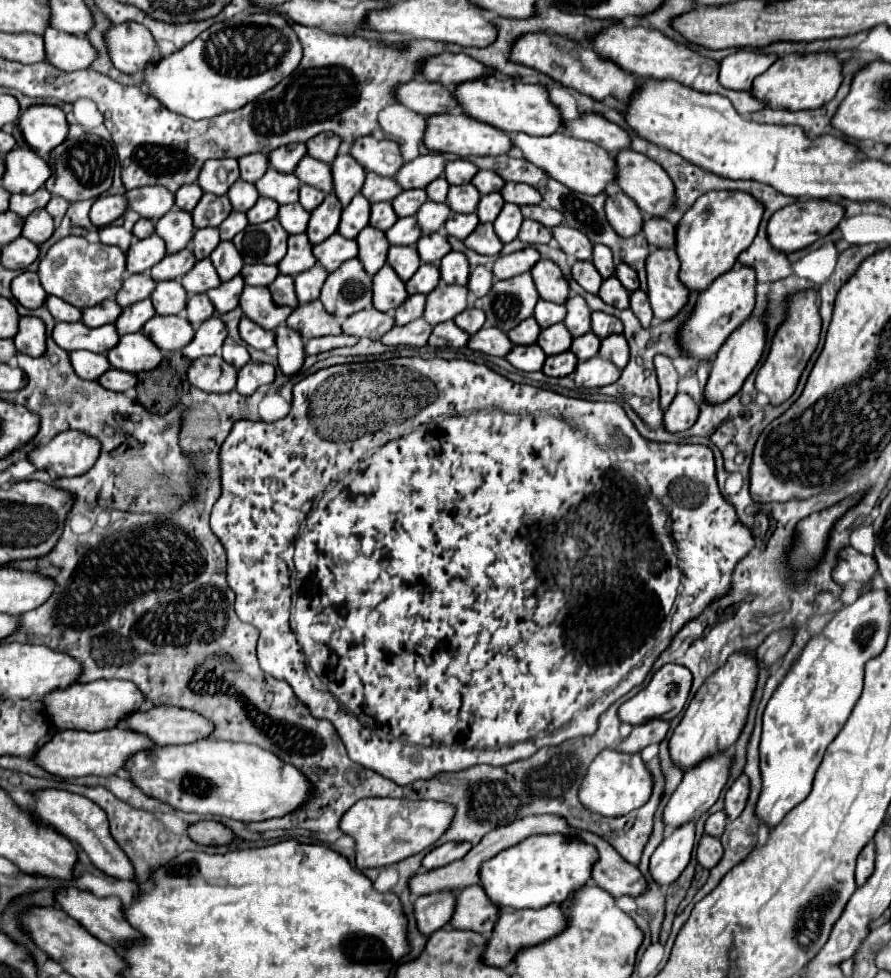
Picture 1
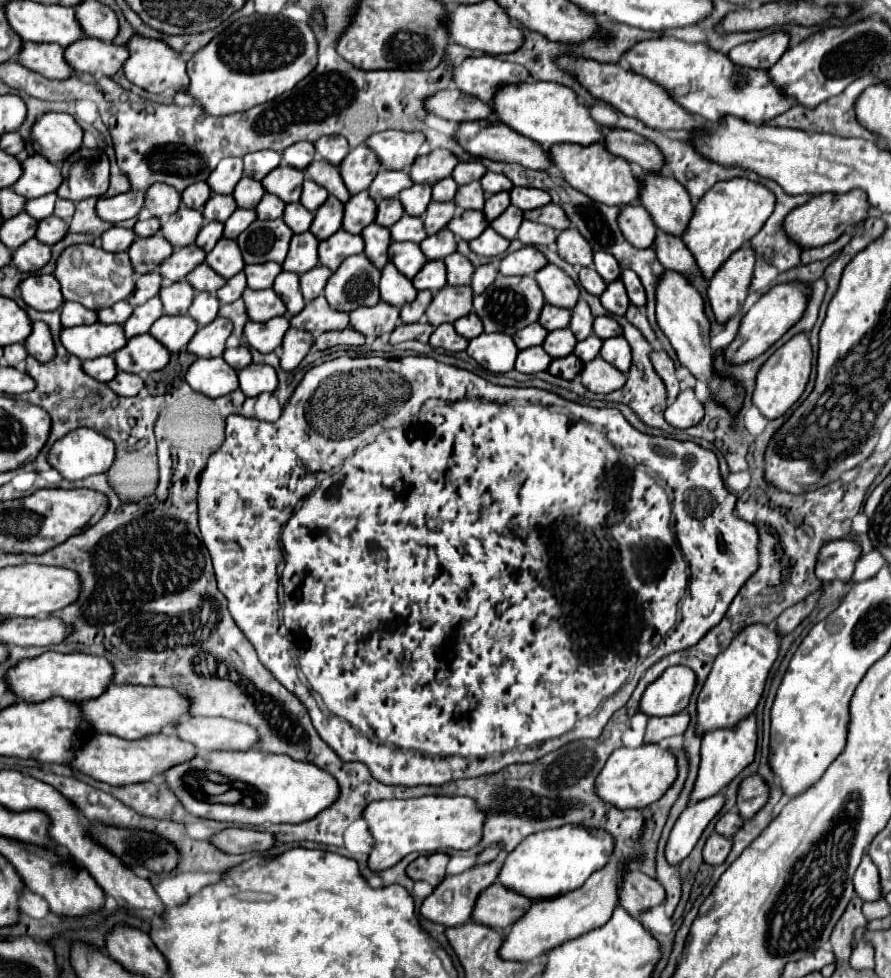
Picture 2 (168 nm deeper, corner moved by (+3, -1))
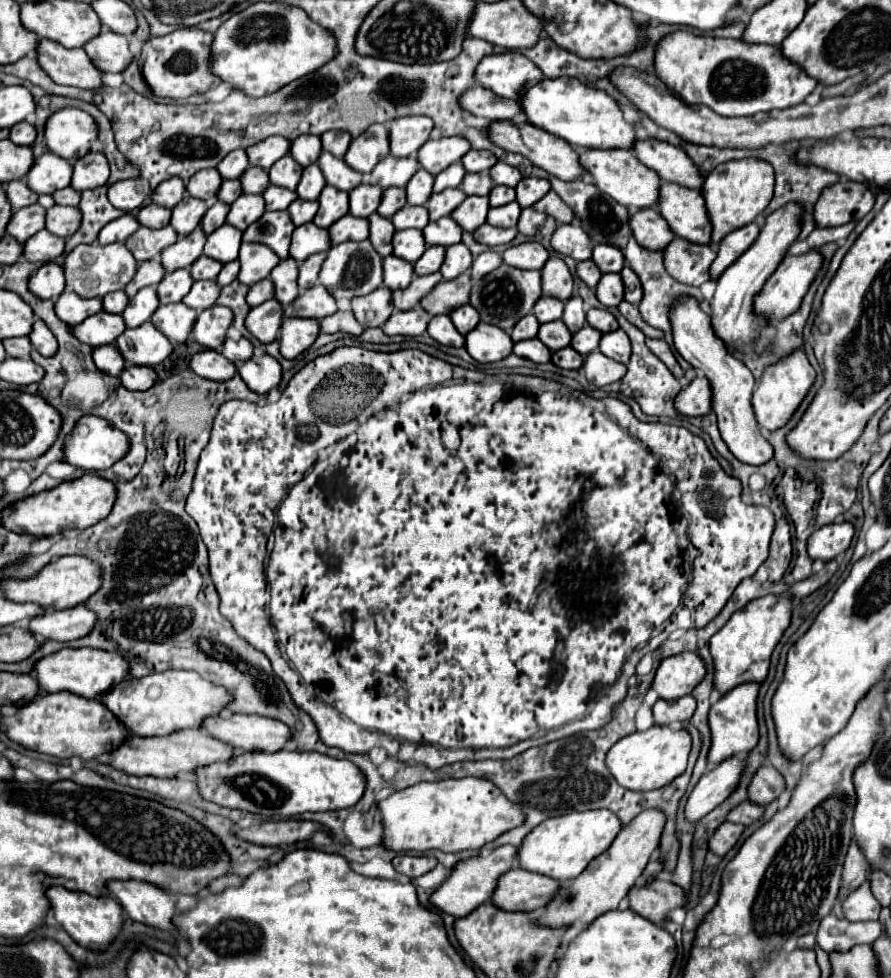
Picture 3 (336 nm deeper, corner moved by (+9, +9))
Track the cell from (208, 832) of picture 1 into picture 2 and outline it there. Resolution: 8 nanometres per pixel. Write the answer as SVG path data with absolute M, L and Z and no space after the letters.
M224 829L210 837L212 845L216 845L224 853L260 853L274 845L272 833L248 831L248 829Z

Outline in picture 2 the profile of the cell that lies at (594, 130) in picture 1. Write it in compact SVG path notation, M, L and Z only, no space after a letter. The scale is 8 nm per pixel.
M620 127L608 129L604 133L602 145L610 153L624 157L630 163L636 176L648 172L662 171L664 161L662 161L658 147L654 143L650 143L648 139L644 139L642 135L636 135L634 131L620 129Z

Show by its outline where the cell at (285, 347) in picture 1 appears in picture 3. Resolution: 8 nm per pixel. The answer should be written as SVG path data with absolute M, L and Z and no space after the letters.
M290 317L282 323L280 335L280 351L286 359L296 359L300 353L312 347L320 333L320 323L314 319Z

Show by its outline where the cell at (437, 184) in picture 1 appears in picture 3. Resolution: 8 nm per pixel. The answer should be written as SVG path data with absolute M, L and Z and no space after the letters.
M458 161L458 163L454 163L454 165L450 165L448 169L444 169L442 173L438 173L438 175L436 175L434 191L436 191L436 193L440 193L440 191L444 191L444 189L448 189L448 187L458 187L458 185L462 183L464 175L466 175L466 169L462 167L462 163L460 163L460 161Z

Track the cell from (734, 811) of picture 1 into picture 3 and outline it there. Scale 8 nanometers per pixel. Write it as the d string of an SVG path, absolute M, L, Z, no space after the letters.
M764 765L758 769L758 773L752 779L752 785L748 789L750 801L754 803L762 803L768 805L772 803L776 797L780 797L786 791L786 781L784 777L772 767L772 765Z

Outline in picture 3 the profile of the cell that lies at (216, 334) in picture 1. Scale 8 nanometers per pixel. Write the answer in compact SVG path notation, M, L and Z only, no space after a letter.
M214 305L202 311L198 321L194 323L194 331L192 331L194 339L208 349L220 351L226 341L226 331L232 325L232 321L234 321L234 313L230 307Z

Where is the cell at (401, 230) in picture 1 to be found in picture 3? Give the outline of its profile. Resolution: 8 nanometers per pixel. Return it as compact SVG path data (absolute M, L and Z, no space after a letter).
M406 205L402 211L398 211L398 215L392 217L392 223L396 229L424 229L428 225L428 209L422 207L414 207L414 205Z

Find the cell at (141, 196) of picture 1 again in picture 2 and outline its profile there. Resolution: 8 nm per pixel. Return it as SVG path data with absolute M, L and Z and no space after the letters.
M156 183L146 189L144 207L158 219L172 215L180 207L180 193L176 189L172 189L170 185Z

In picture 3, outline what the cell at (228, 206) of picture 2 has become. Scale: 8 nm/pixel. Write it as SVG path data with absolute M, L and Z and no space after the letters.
M224 181L220 191L218 191L218 199L224 203L234 203L238 197L242 195L242 183L236 181Z

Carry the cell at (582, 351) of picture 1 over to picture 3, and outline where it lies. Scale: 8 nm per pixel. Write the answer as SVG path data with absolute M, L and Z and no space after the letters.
M586 325L586 327L582 327L578 333L572 335L572 347L574 347L580 355L588 355L588 353L592 353L592 351L598 347L600 337L602 337L602 333L600 333L598 329Z

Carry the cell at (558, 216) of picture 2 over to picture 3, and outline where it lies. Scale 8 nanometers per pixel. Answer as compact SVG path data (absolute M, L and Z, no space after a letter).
M550 191L546 197L542 197L542 199L534 205L534 209L536 209L536 211L542 211L542 213L546 213L546 215L550 215L550 217L554 217L560 225L574 221L574 211L572 211L554 191Z

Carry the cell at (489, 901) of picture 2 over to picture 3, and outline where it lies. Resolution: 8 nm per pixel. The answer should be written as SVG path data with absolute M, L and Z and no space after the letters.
M520 867L510 869L498 879L494 903L506 911L544 909L562 889L562 883Z

